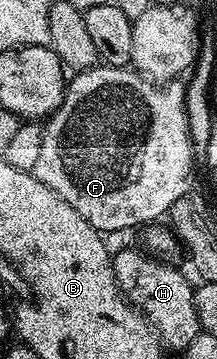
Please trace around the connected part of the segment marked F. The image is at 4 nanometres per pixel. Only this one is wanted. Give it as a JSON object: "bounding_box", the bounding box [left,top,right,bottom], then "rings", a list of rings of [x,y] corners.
{"bounding_box":[36,66,194,234],"rings":[[[111,66],[88,68],[85,72],[75,73],[67,81],[63,102],[56,107],[51,116],[47,117],[44,124],[42,150],[36,159],[38,168],[41,168],[38,175],[46,186],[50,186],[50,190],[54,190],[54,194],[66,198],[66,202],[70,202],[70,206],[74,206],[74,210],[78,210],[78,214],[82,214],[82,218],[86,218],[86,222],[90,222],[90,226],[94,226],[97,232],[109,234],[108,232],[120,232],[123,228],[138,227],[139,229],[141,226],[159,221],[169,215],[174,202],[182,198],[182,194],[193,191],[192,162],[194,162],[194,155],[191,138],[188,136],[187,110],[184,108],[185,85],[180,83],[179,79],[175,79],[159,84],[149,80],[147,76],[140,75],[131,67],[114,68]]]}

